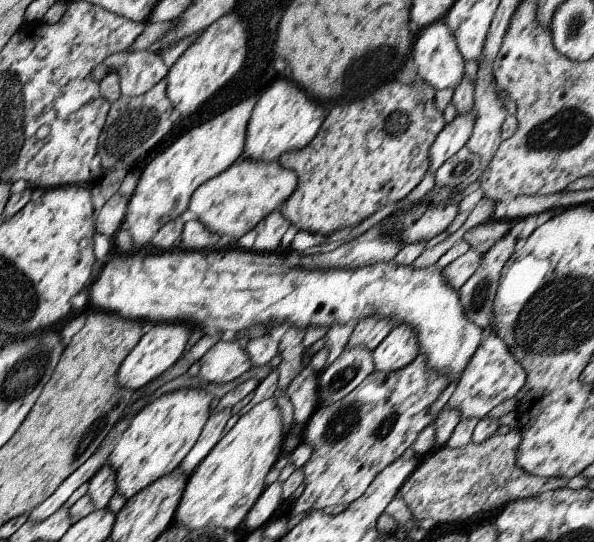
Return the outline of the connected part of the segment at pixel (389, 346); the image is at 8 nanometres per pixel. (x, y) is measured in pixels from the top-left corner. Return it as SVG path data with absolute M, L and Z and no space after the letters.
M402 322L373 351L375 369L384 373L405 368L420 352L416 331Z

